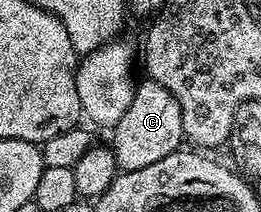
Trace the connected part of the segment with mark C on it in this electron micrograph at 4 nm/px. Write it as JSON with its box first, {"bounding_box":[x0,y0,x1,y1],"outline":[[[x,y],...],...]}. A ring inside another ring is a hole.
{"bounding_box":[110,79,184,172],"outline":[[[143,79],[135,87],[132,105],[128,106],[120,121],[112,129],[110,147],[114,152],[119,169],[123,172],[143,169],[160,158],[177,151],[184,140],[183,114],[180,104],[164,86],[154,80]]]}

